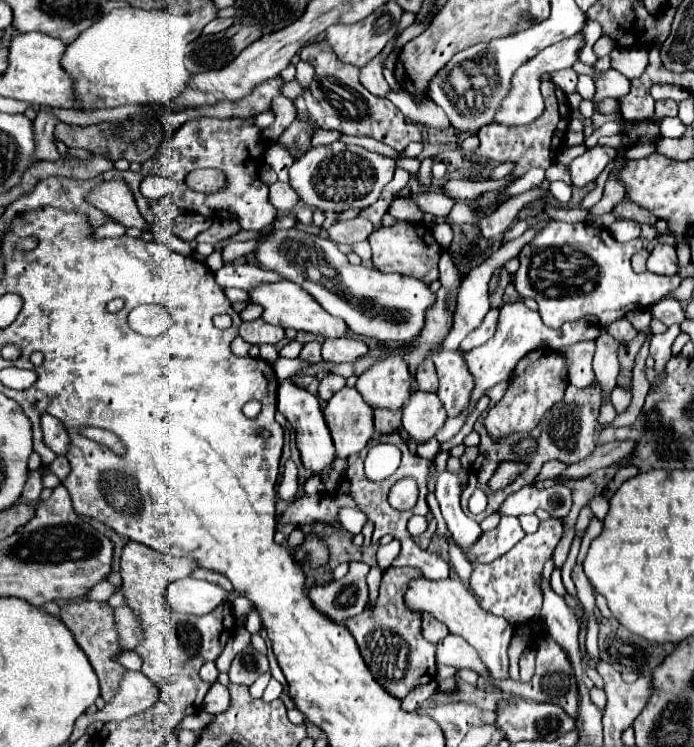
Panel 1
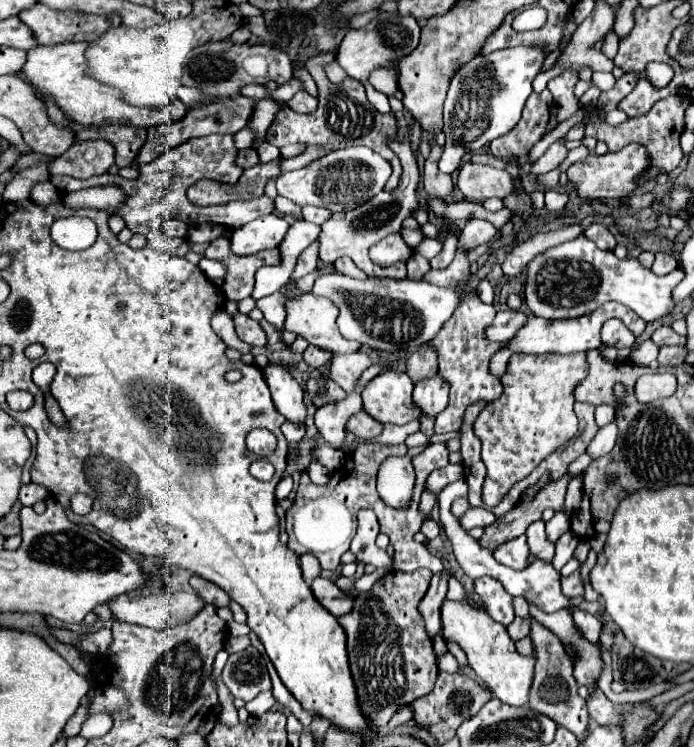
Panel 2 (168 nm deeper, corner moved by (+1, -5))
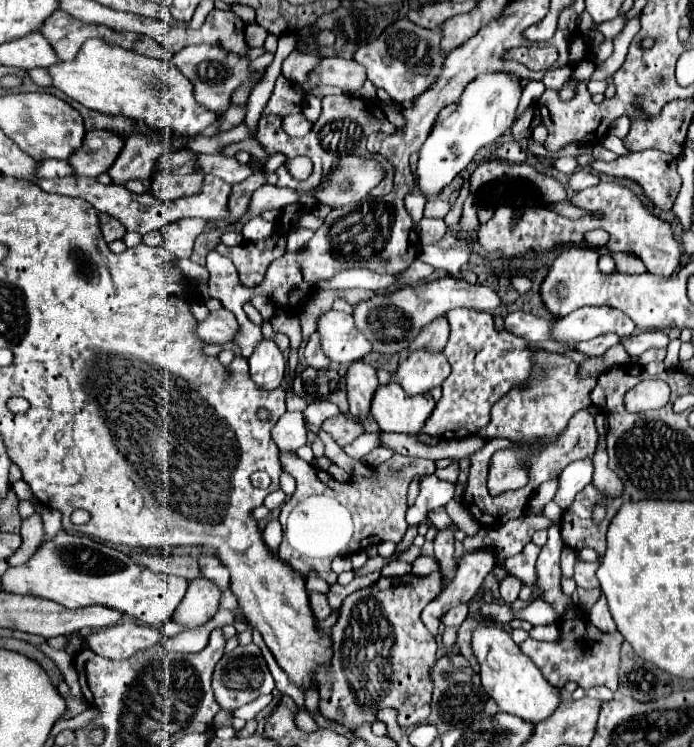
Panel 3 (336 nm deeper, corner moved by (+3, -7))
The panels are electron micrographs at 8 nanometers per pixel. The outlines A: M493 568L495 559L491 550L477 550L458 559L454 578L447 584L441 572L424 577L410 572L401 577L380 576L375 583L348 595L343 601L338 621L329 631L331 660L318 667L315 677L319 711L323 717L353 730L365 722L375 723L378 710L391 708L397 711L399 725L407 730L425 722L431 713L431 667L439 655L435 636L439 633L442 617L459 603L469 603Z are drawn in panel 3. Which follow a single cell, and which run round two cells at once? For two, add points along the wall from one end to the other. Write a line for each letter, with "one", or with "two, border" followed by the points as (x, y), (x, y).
A: two, border (447, 584), (420, 614), (421, 621), (434, 636)

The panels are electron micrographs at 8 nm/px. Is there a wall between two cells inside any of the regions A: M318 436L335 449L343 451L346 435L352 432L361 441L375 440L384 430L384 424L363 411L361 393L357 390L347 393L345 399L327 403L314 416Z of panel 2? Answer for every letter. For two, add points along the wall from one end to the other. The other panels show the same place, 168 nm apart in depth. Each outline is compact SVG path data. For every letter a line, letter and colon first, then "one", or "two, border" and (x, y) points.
A: two, border (362, 410), (357, 412), (347, 422), (346, 428), (349, 431)

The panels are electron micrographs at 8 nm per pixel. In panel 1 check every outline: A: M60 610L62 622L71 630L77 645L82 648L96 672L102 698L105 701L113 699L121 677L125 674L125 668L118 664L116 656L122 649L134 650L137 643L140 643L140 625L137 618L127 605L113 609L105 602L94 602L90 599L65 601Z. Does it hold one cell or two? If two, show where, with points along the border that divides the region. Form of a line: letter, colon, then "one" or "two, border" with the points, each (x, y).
A: two, border (114, 609), (112, 615), (116, 629), (116, 640), (121, 649)

